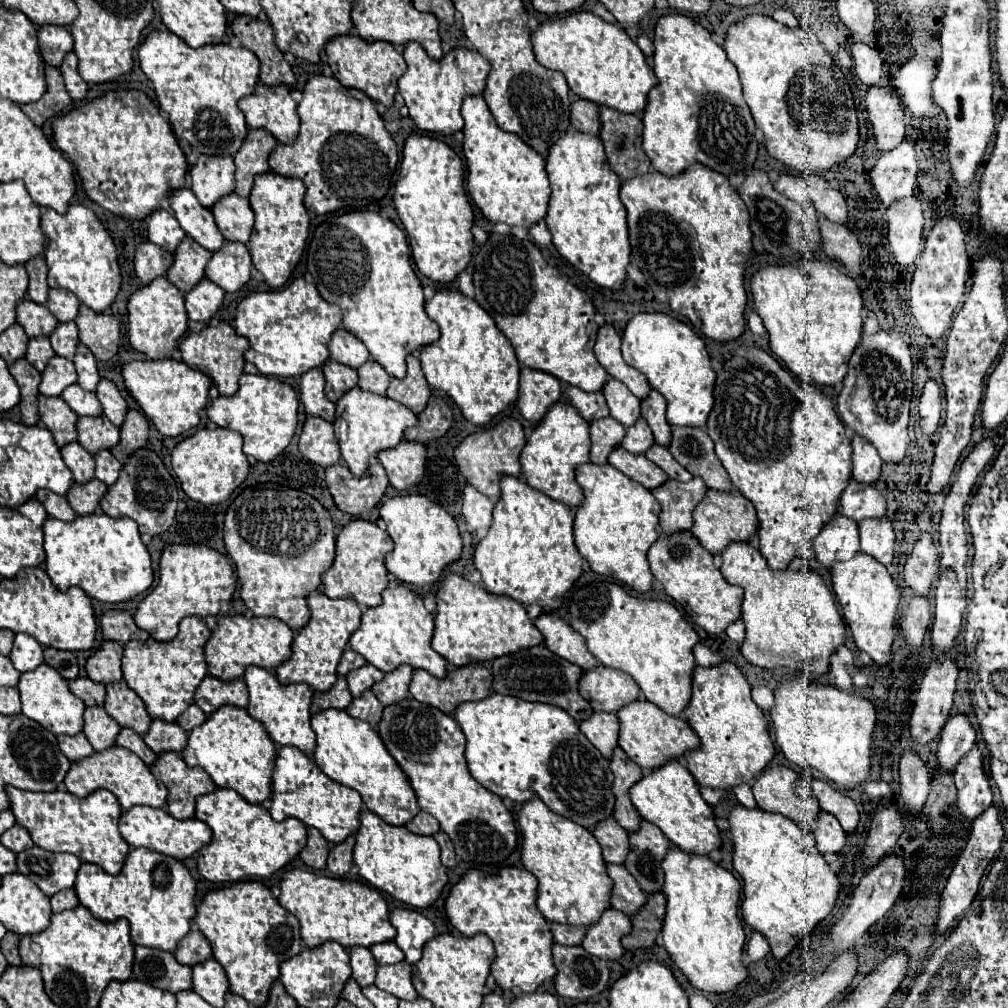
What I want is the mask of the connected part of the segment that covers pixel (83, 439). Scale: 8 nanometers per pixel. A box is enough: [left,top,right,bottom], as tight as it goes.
[78,416,120,454]

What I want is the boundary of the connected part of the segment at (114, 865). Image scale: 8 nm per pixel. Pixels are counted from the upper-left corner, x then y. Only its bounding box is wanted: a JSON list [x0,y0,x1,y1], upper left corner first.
[6,786,130,876]

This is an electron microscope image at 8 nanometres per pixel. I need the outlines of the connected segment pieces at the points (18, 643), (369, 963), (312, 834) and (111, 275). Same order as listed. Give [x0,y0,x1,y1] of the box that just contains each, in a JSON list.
[[10,634,44,672],[348,946,376,988],[300,828,328,870],[42,204,122,312]]

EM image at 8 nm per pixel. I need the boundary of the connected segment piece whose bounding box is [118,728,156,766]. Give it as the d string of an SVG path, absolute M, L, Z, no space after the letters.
M122 728L122 730L120 730L120 734L118 734L118 746L128 748L130 752L138 754L148 766L152 766L152 764L156 762L156 754L152 754L152 750L148 750L148 746L144 744L142 736L136 734L136 732L130 730L130 728Z

